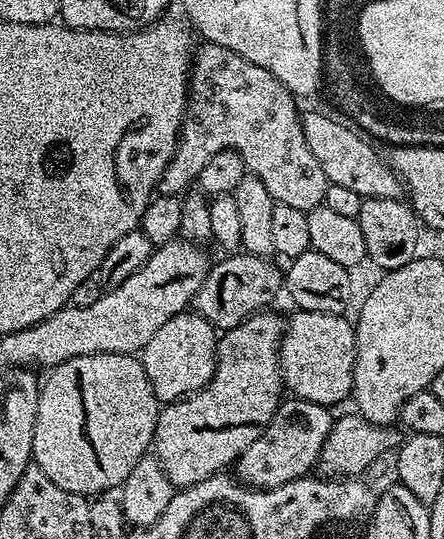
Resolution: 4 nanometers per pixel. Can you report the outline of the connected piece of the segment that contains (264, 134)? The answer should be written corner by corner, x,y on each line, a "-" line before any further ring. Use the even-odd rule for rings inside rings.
210,43
200,46
193,57
199,73
189,78
191,89
197,89
197,109
203,109
203,153
201,157
191,151
177,155
177,161
165,167
158,192
175,197
186,194
217,151
232,149
241,155
248,174
266,182
276,205
310,211
324,204
329,182
325,171
321,171
321,163
317,163
313,151
309,151
309,143
305,143
303,118
301,109
295,106
295,94
265,71
265,67
249,63
249,59
229,51
229,47

